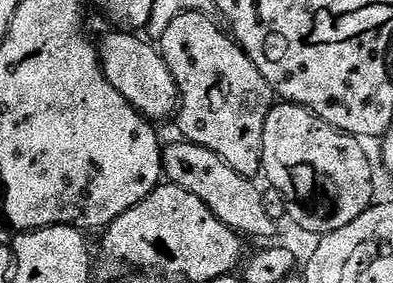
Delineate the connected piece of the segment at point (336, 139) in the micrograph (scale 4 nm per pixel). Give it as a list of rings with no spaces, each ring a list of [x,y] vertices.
[[[291,104],[273,105],[270,116],[266,116],[266,132],[262,140],[263,177],[268,177],[267,185],[282,192],[288,202],[288,218],[296,221],[308,234],[323,236],[354,224],[362,212],[373,205],[372,162],[364,151],[365,143],[352,134],[343,134],[334,129],[326,120],[301,106]]]

